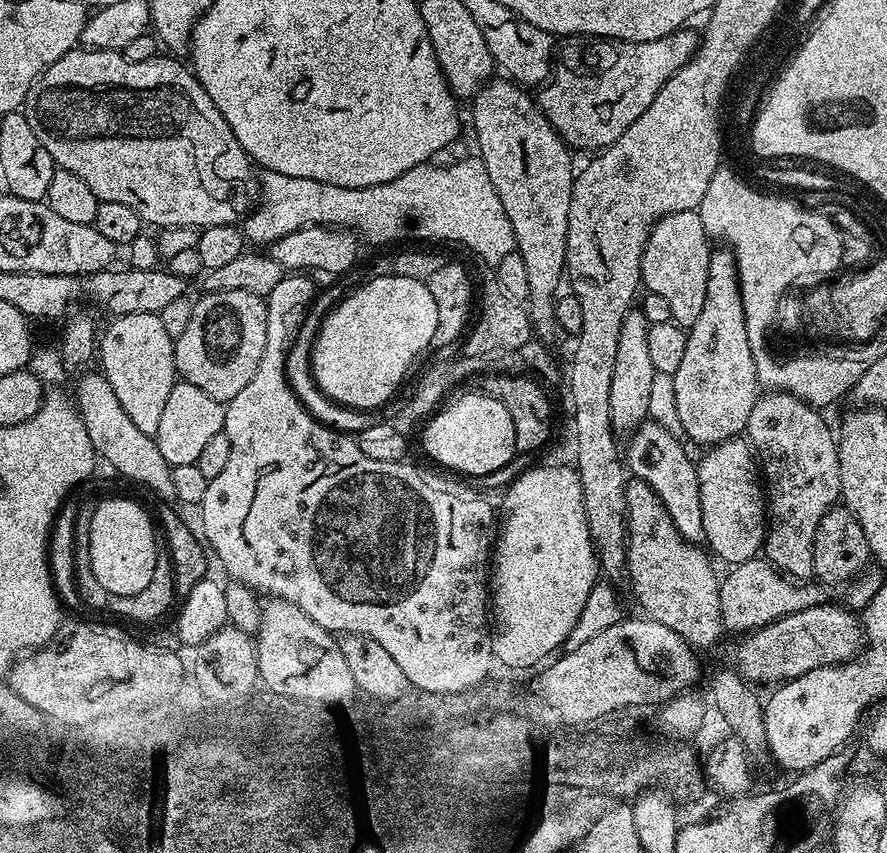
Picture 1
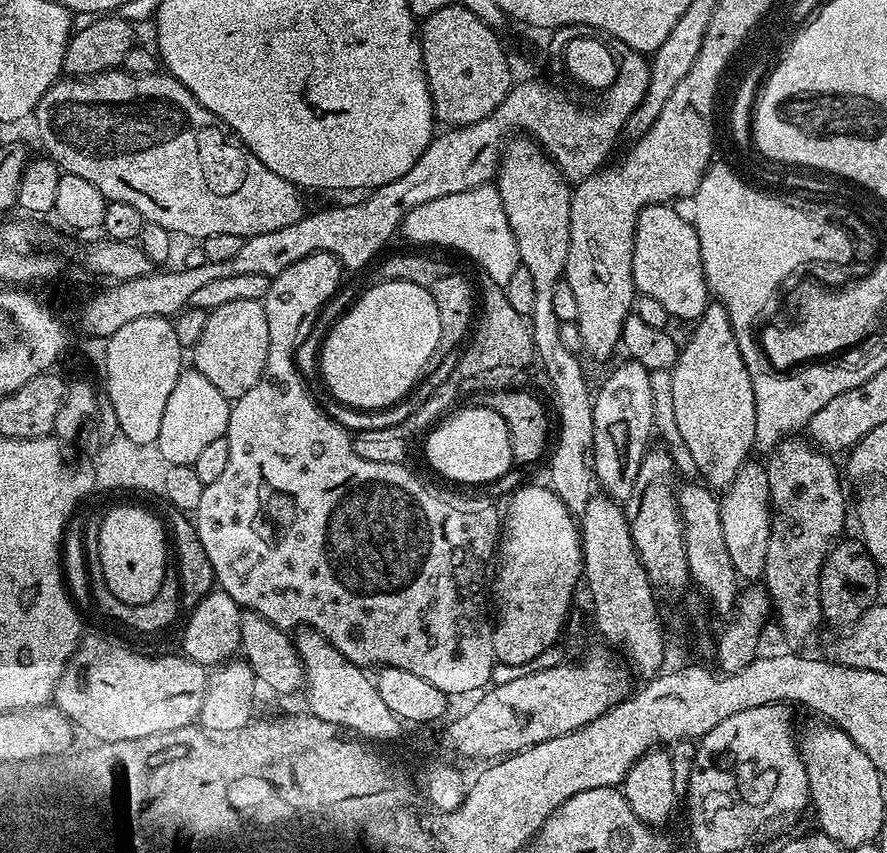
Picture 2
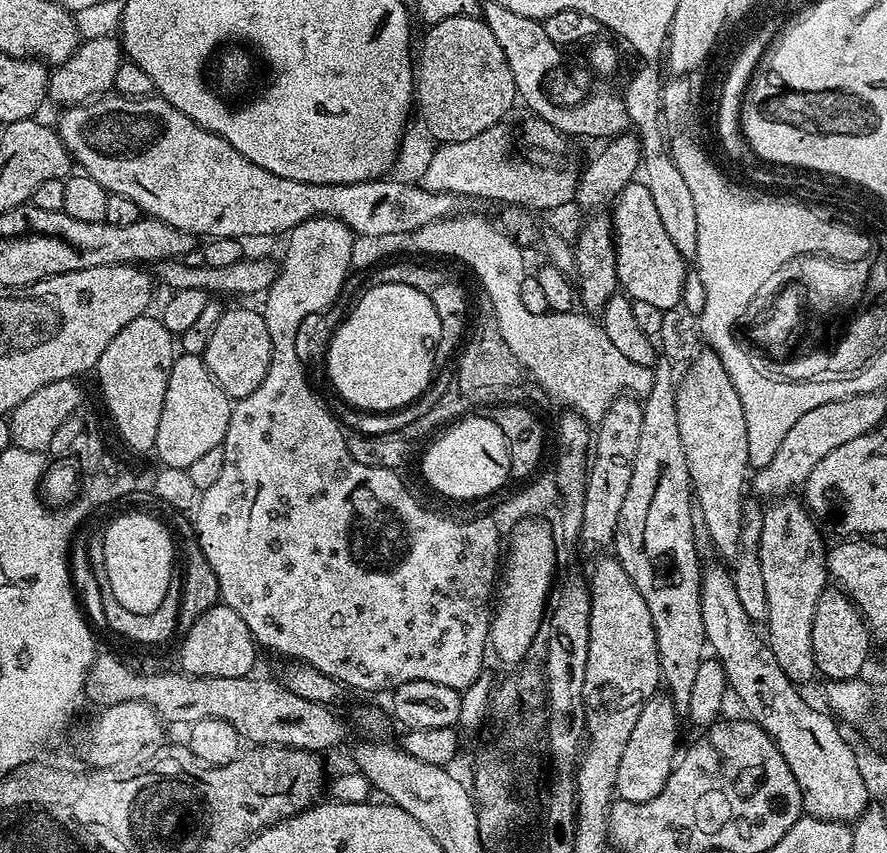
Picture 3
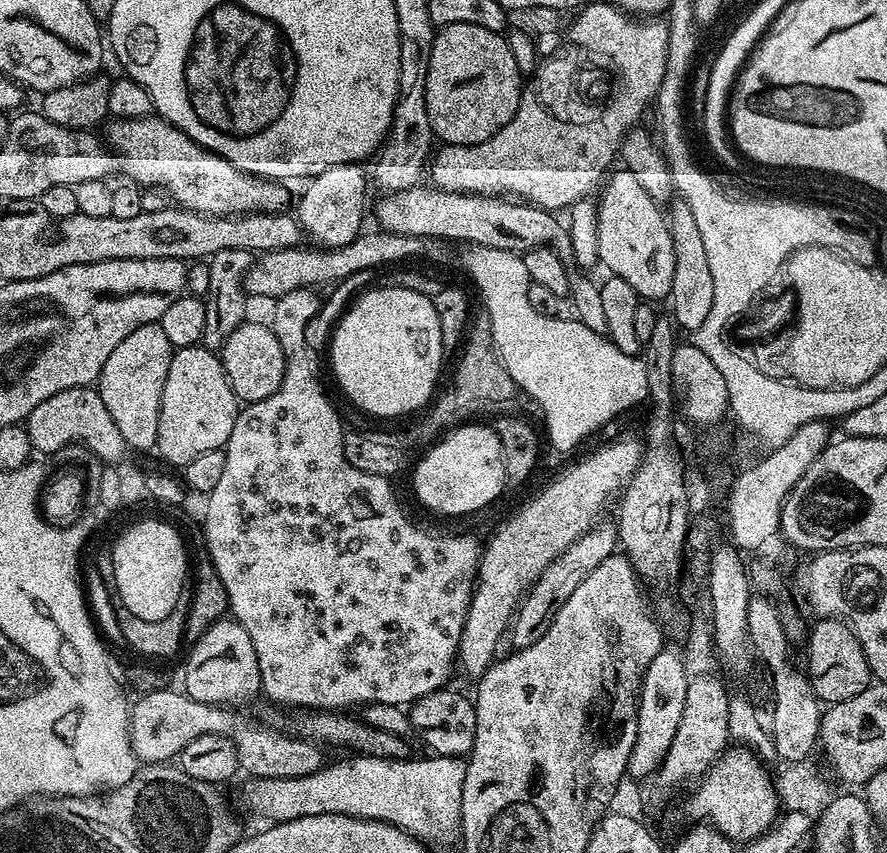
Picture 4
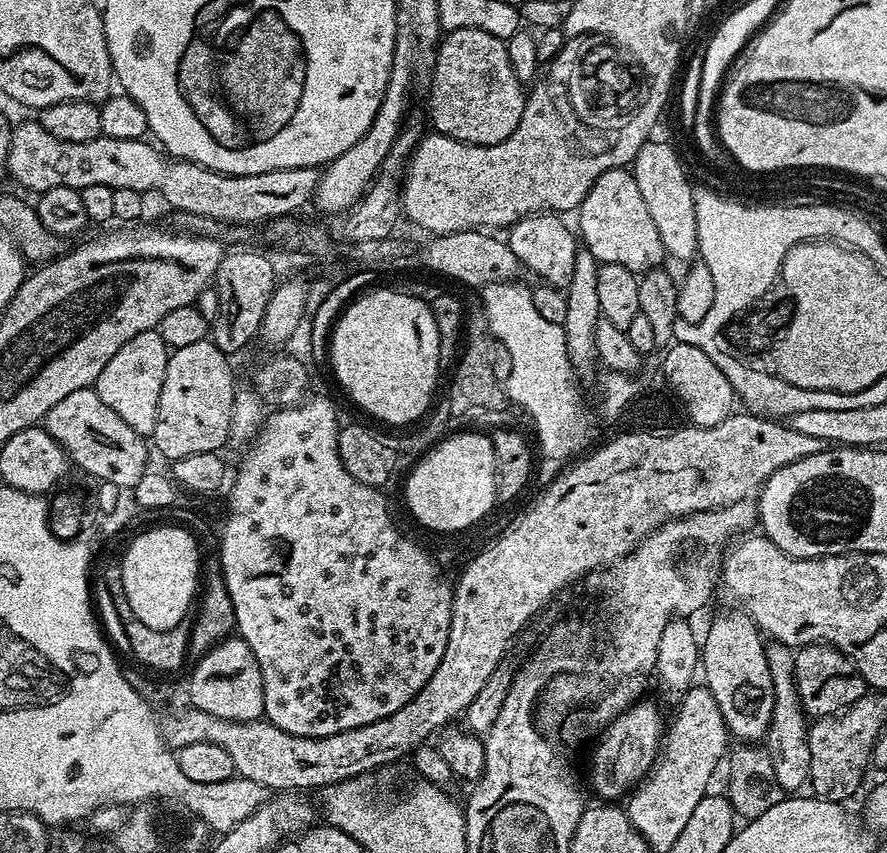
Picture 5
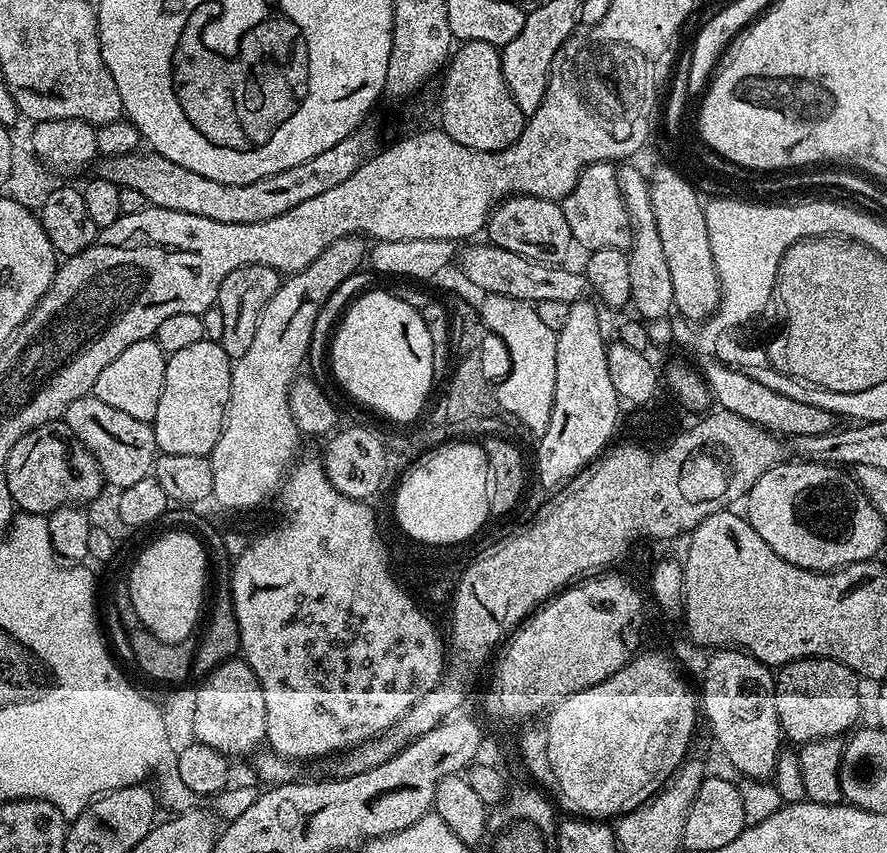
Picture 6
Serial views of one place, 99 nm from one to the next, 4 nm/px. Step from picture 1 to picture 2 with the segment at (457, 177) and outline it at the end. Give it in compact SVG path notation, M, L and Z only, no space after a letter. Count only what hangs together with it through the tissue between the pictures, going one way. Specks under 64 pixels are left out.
M491 183L479 184L476 188L462 190L458 194L446 194L446 198L434 198L434 202L426 202L417 208L409 208L404 212L402 236L413 240L413 245L441 244L444 248L457 248L465 252L474 263L480 264L485 272L484 276L494 283L504 285L510 282L510 274L514 274L516 268L521 267L519 250L516 245L514 234L511 233L510 223L504 216L503 207L500 204L499 190Z

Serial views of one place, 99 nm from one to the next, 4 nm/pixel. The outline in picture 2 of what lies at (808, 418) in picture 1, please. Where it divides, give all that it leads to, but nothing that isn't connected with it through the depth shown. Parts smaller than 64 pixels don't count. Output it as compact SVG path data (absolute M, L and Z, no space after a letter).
M793 434L783 440L780 441L779 444L776 445L775 448L771 449L767 453L768 460L766 459L766 467L768 469L768 485L770 486L770 511L772 513L772 533L770 534L770 542L772 543L770 546L766 546L766 566L764 567L764 574L762 577L762 584L763 587L766 589L769 597L770 597L770 604L771 607L774 609L774 616L780 619L780 628L784 631L784 636L788 640L804 640L808 636L808 631L811 630L812 627L815 626L816 623L821 623L822 617L820 615L820 571L822 570L822 566L824 565L824 560L828 557L828 549L832 547L833 544L837 543L838 537L841 535L839 534L840 531L844 528L844 488L840 485L840 476L836 473L836 464L831 455L825 454L823 451L817 450L807 439L799 440L800 436Z

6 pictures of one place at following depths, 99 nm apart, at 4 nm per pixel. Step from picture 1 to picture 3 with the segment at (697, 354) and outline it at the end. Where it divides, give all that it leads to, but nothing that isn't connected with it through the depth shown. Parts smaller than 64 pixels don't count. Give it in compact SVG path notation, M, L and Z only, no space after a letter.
M711 350L701 351L699 355L697 355L696 358L692 360L692 362L689 363L687 367L683 369L683 372L684 372L684 380L682 376L682 379L679 381L678 387L676 389L676 409L678 410L678 434L682 434L682 450L686 450L686 462L688 463L688 469L690 470L690 478L692 479L692 491L694 493L694 504L695 504L695 507L698 509L699 519L700 519L700 516L702 519L704 519L704 528L706 531L708 531L708 536L710 539L712 539L712 544L714 547L716 547L717 554L721 556L721 557L720 556L717 556L717 557L719 557L719 559L724 562L729 562L728 560L732 560L732 559L733 559L732 561L735 561L737 557L741 555L741 552L742 552L742 545L741 545L740 539L742 538L742 534L744 533L744 510L746 507L746 501L744 501L744 488L746 492L746 485L749 483L749 480L750 480L750 469L748 467L748 451L746 450L746 414L743 413L742 398L738 396L738 390L734 388L734 382L731 381L730 374L727 373L726 366L724 366L722 362L720 361L720 358L717 352L714 352Z

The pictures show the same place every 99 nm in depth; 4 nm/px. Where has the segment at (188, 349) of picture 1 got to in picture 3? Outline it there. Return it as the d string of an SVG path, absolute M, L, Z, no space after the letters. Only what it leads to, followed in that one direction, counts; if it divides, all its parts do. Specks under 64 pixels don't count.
M231 307L225 309L218 326L214 326L214 334L210 334L203 355L210 374L233 401L254 394L254 390L262 386L262 378L266 378L266 370L270 370L271 357L270 330L266 330L263 313L257 309Z

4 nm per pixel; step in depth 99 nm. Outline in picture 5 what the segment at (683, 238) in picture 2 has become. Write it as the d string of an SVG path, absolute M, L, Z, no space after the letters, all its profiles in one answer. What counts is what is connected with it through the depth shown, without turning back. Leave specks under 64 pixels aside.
M627 167L601 172L598 182L590 186L590 194L586 194L586 198L580 203L579 216L579 239L600 264L626 266L626 270L637 274L659 269L664 264L666 253L662 237L658 234L658 229L646 210L645 199Z

